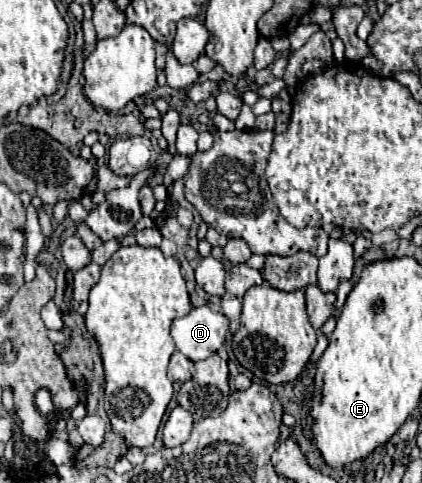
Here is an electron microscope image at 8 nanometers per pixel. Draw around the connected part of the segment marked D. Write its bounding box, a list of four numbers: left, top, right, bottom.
[172,305,228,363]

